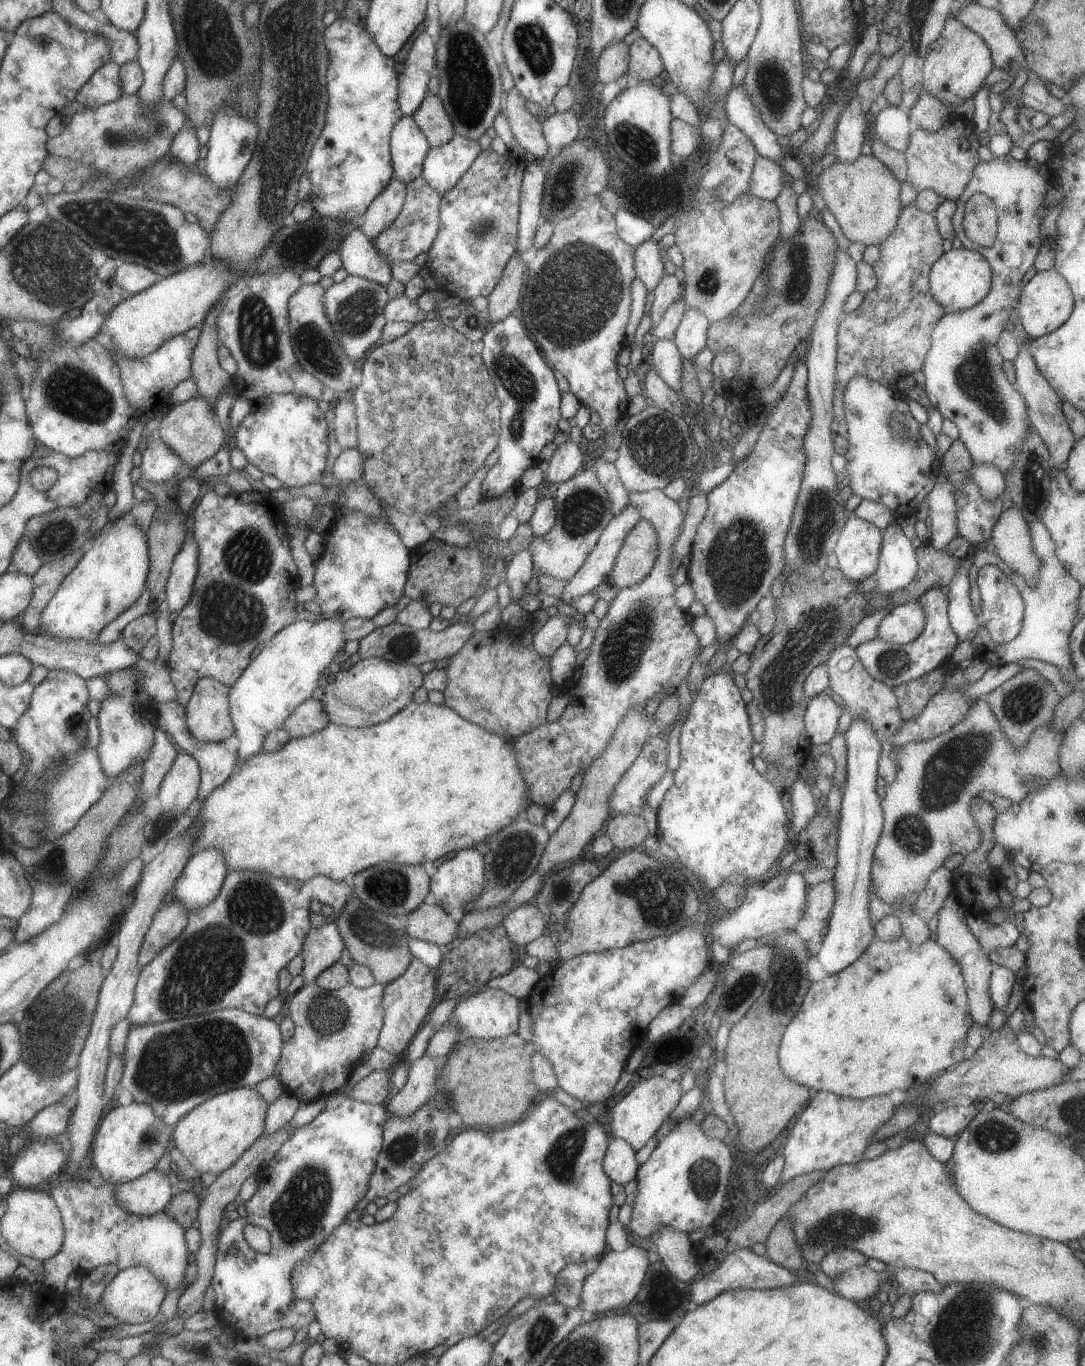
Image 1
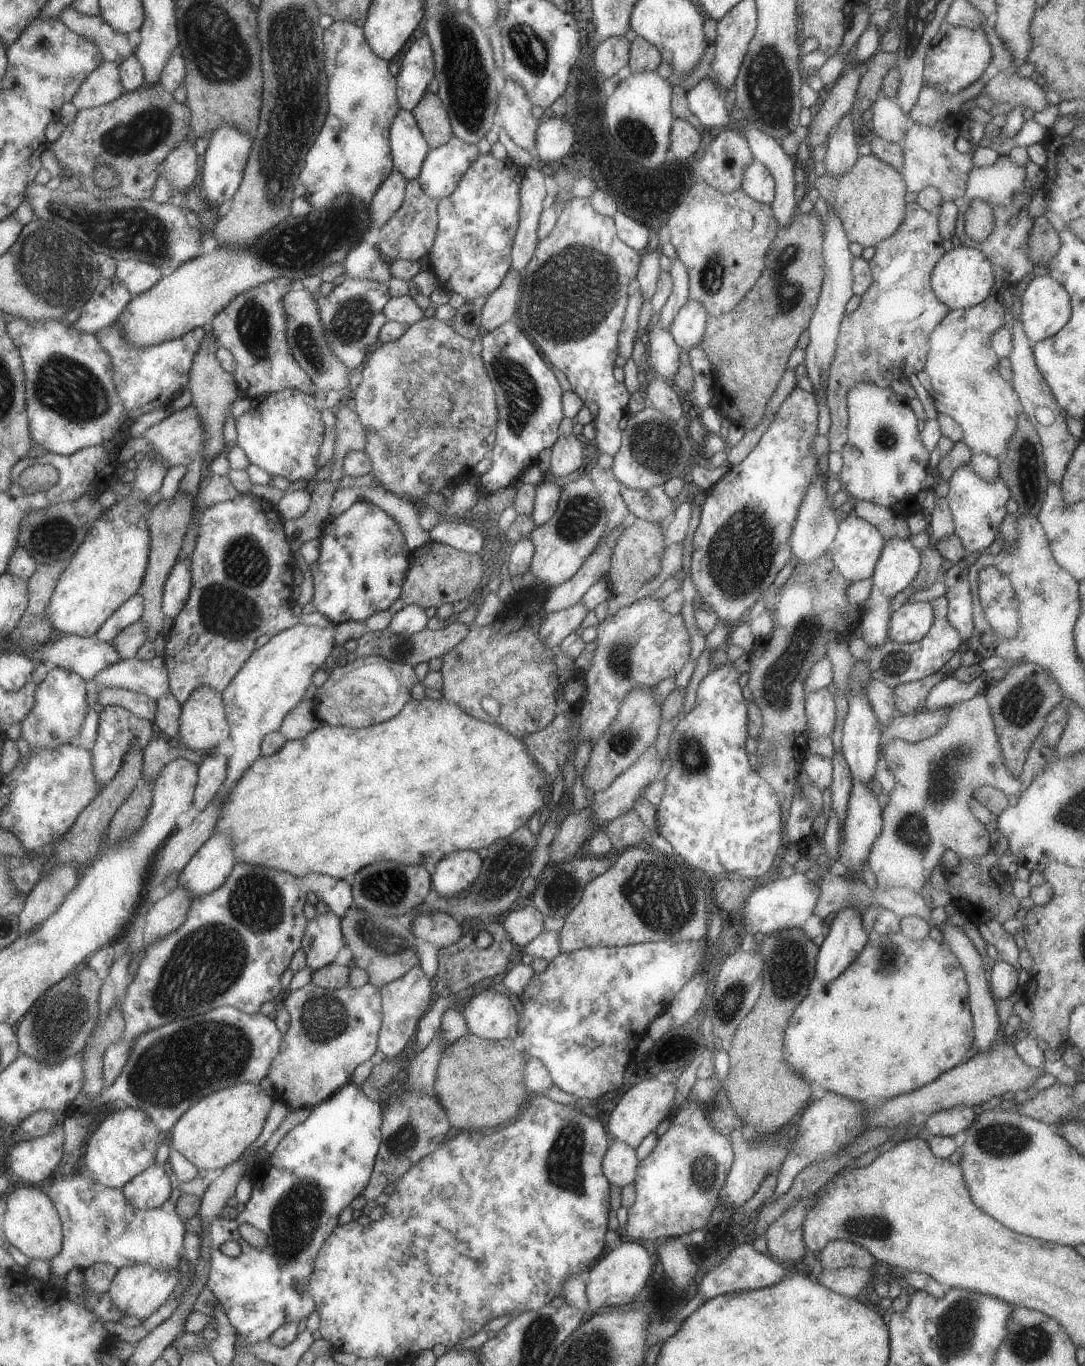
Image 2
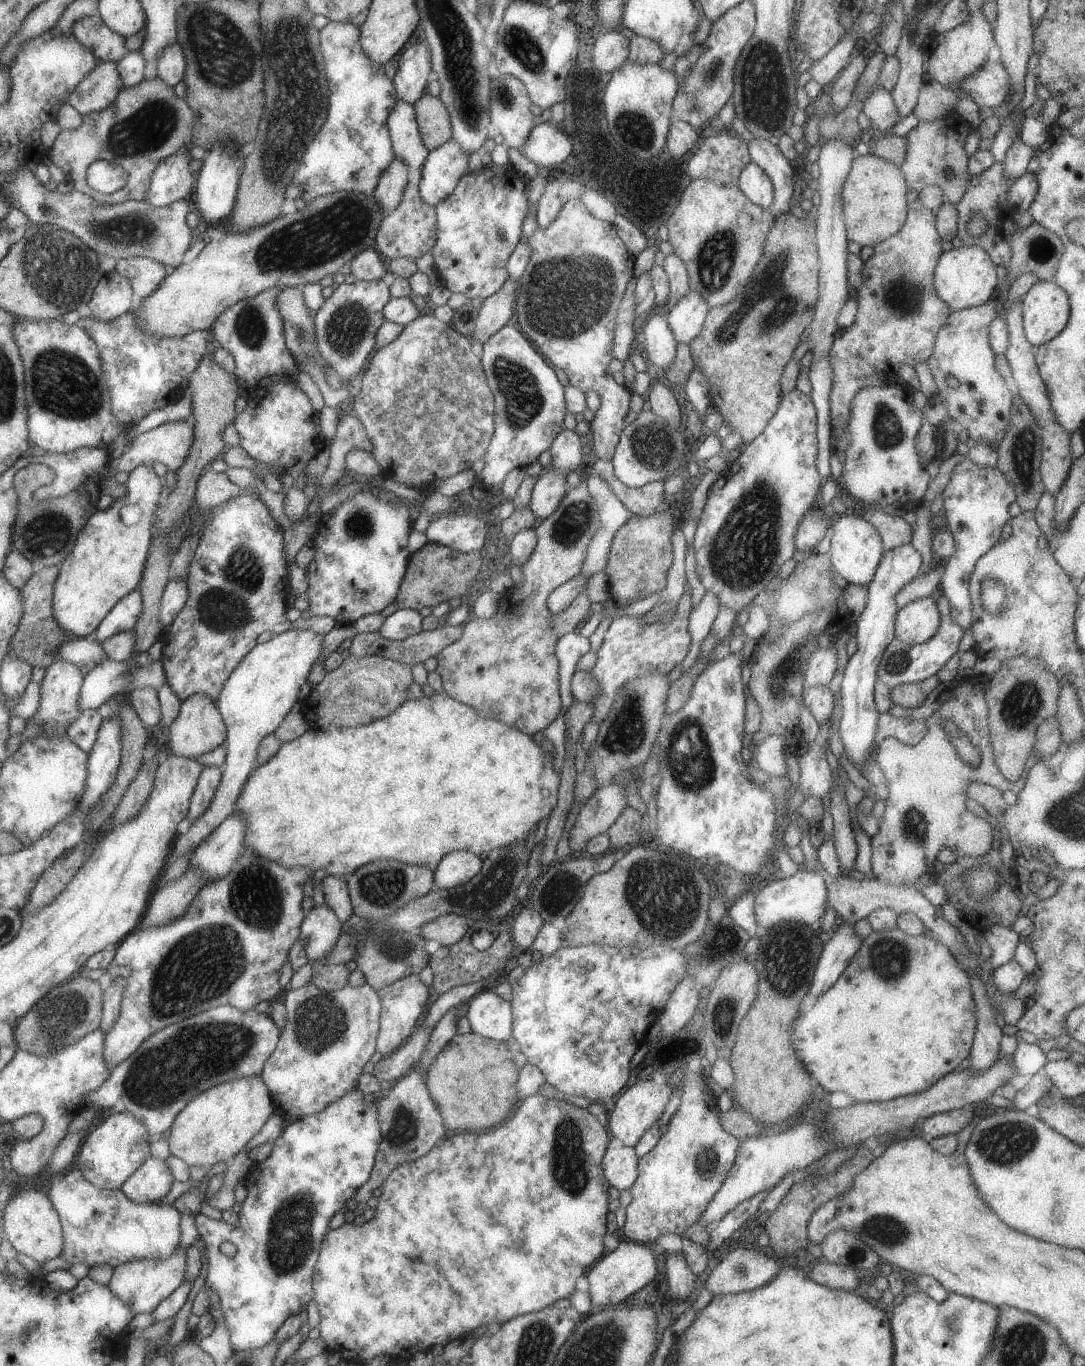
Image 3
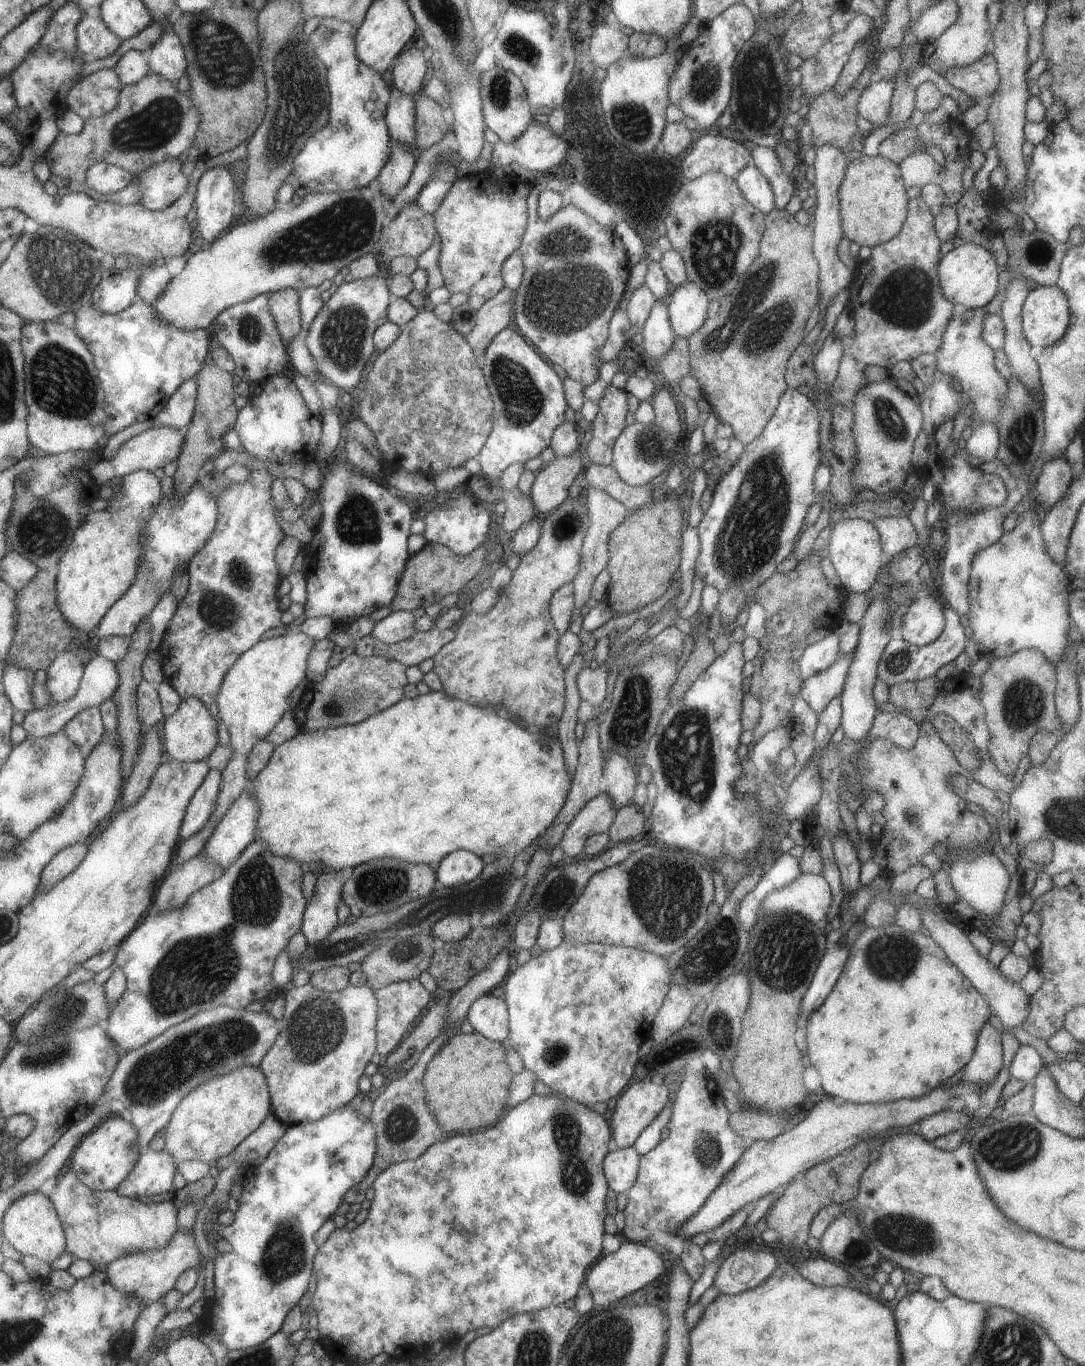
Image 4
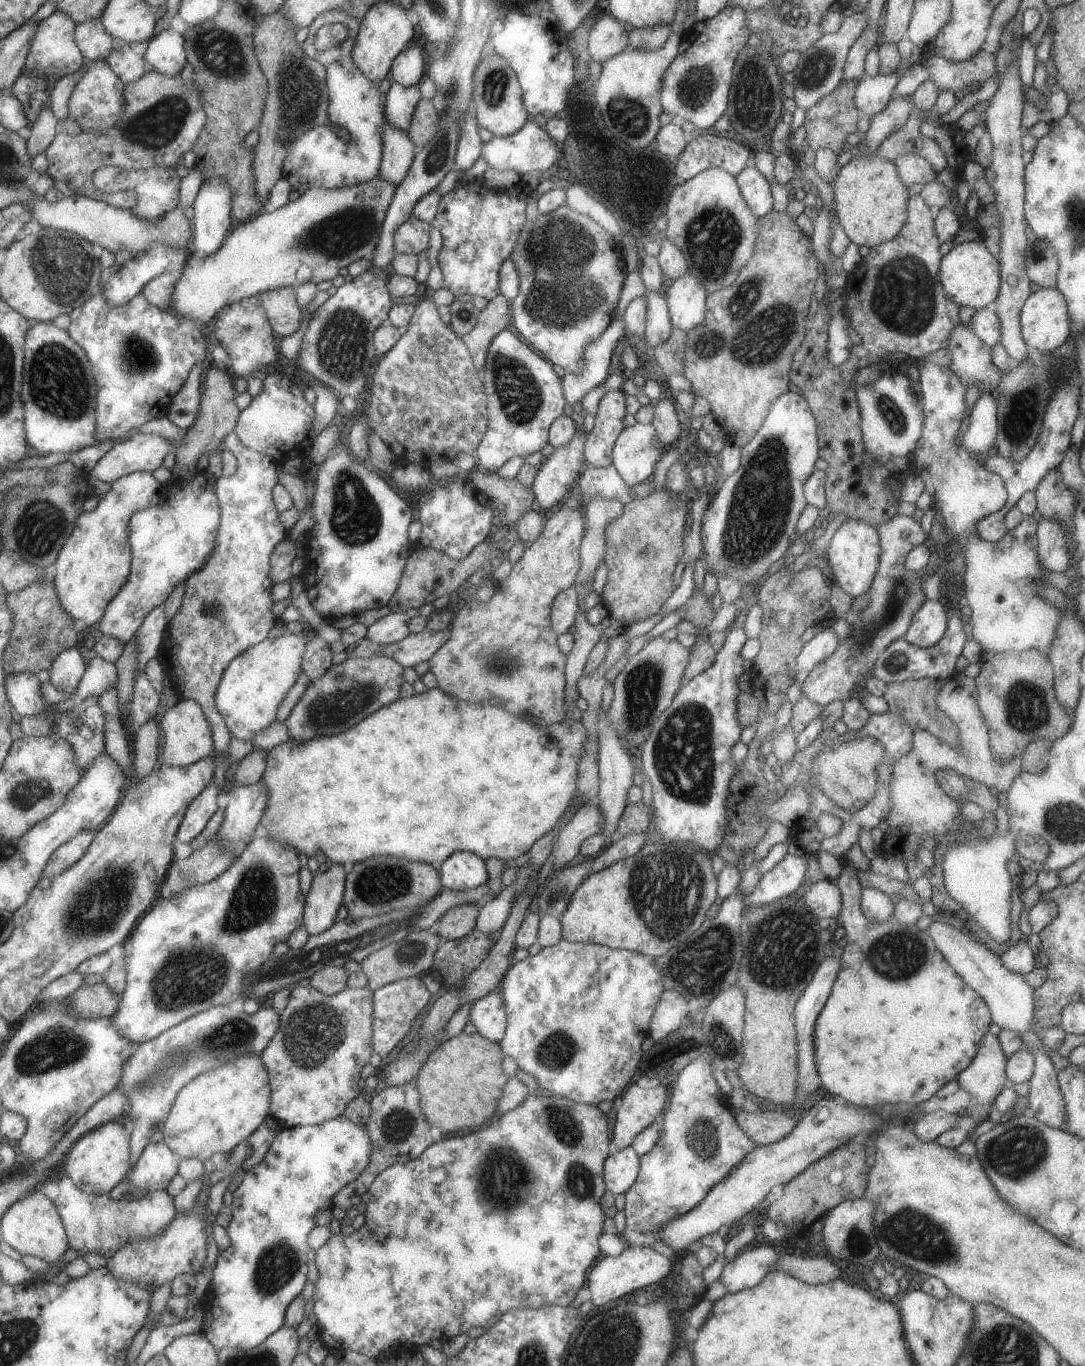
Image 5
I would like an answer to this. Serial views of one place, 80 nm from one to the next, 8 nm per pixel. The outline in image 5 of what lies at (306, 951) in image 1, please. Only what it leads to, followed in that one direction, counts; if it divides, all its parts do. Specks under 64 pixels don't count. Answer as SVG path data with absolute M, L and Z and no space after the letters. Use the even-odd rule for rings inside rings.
M334 864L325 871L317 871L312 874L310 889L304 897L304 909L302 912L302 925L306 928L309 935L316 935L327 930L335 920L335 912L342 904L344 893L343 865Z

